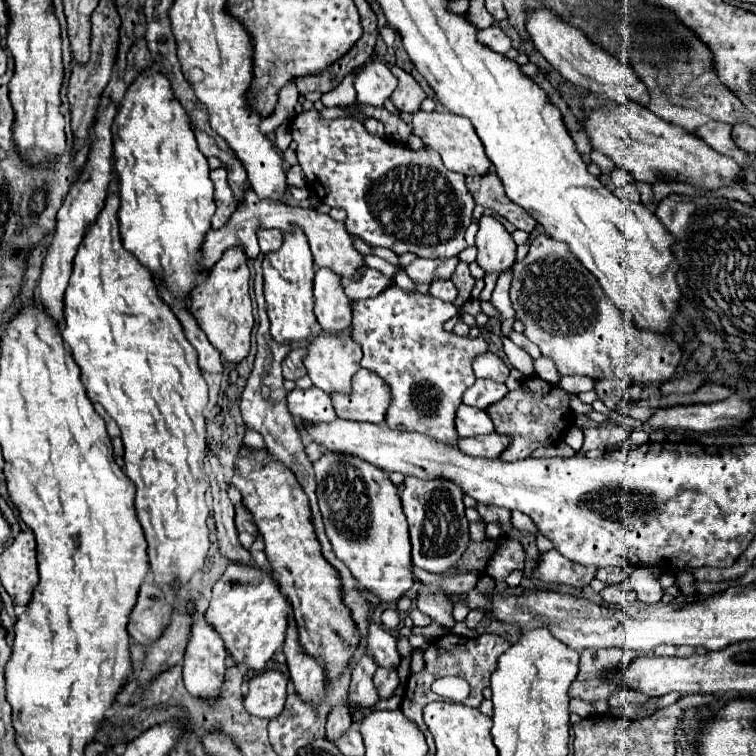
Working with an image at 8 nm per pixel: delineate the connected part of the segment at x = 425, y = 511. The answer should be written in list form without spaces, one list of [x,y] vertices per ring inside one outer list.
[[[413,476],[405,478],[405,490],[401,492],[403,512],[409,522],[411,534],[411,562],[427,572],[447,572],[467,550],[469,544],[469,522],[465,518],[465,506],[461,502],[463,492],[449,480],[419,480]]]

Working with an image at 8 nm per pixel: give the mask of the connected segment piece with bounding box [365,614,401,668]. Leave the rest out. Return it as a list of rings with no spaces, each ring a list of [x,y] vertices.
[[[369,614],[369,634],[367,634],[365,652],[369,656],[373,656],[373,660],[375,660],[377,666],[383,666],[383,668],[399,668],[401,656],[397,652],[397,640],[387,630],[383,630],[373,620],[371,614]]]

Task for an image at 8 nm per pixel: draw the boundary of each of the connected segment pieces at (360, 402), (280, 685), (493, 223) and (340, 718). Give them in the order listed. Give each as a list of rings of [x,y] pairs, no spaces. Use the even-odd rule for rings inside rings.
[[[361,368],[351,378],[351,392],[335,392],[331,400],[337,418],[383,424],[387,408],[391,404],[391,392],[379,376]]]
[[[265,670],[249,680],[249,692],[243,700],[245,710],[259,718],[275,718],[283,710],[287,680],[277,670]]]
[[[483,216],[479,220],[479,232],[475,238],[477,244],[477,264],[485,274],[503,274],[515,262],[515,242],[503,224],[493,216]]]
[[[335,706],[329,710],[329,716],[327,716],[327,738],[329,740],[339,738],[349,726],[351,726],[351,716],[349,716],[347,706]]]

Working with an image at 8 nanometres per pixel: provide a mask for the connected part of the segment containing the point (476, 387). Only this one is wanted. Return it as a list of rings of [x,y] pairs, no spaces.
[[[477,380],[463,396],[463,404],[475,406],[475,408],[487,408],[495,402],[499,402],[507,394],[507,386],[499,384],[495,380]]]

